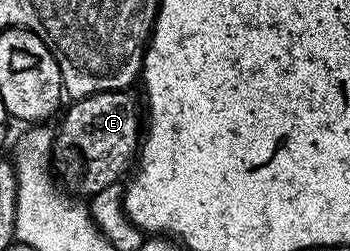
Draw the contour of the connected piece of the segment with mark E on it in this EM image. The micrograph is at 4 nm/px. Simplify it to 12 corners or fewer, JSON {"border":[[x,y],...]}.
{"border":[[134,92],[71,101],[52,166],[93,196],[131,169],[144,137]]}

